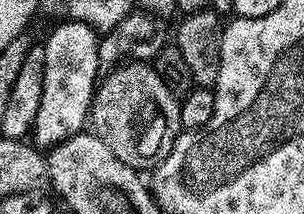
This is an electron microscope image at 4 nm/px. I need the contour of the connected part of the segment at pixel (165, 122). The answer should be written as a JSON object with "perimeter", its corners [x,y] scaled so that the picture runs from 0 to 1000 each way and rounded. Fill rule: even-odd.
{"perimeter":[[[418,285],[382,318],[365,322],[313,407],[309,458],[299,486],[293,565],[309,631],[368,701],[395,757],[454,804],[474,804],[520,776],[566,701],[576,654],[602,612],[599,556],[592,551],[595,472],[589,453],[563,425],[484,285]]]}

